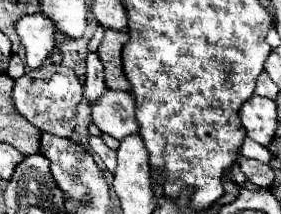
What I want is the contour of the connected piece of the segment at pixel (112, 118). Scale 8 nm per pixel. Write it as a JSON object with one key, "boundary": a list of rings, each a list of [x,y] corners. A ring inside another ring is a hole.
{"boundary":[[[105,89],[105,93],[91,105],[93,123],[115,139],[137,133],[139,125],[135,121],[135,99],[129,91]]]}

